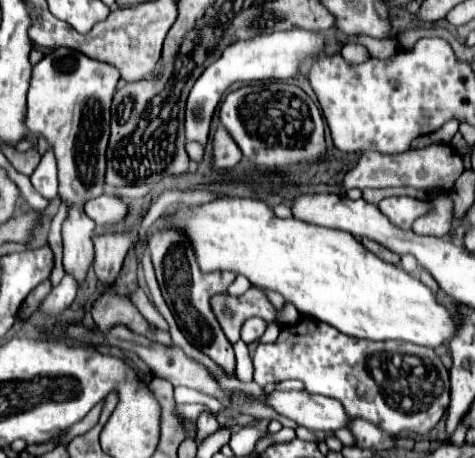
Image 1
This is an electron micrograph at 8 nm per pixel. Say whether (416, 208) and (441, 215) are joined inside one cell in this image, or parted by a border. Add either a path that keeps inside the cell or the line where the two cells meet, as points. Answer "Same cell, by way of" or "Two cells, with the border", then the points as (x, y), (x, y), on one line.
Two cells, with the border (412, 230), (413, 223), (418, 218), (424, 217), (432, 211), (433, 204), (430, 202), (430, 199)

